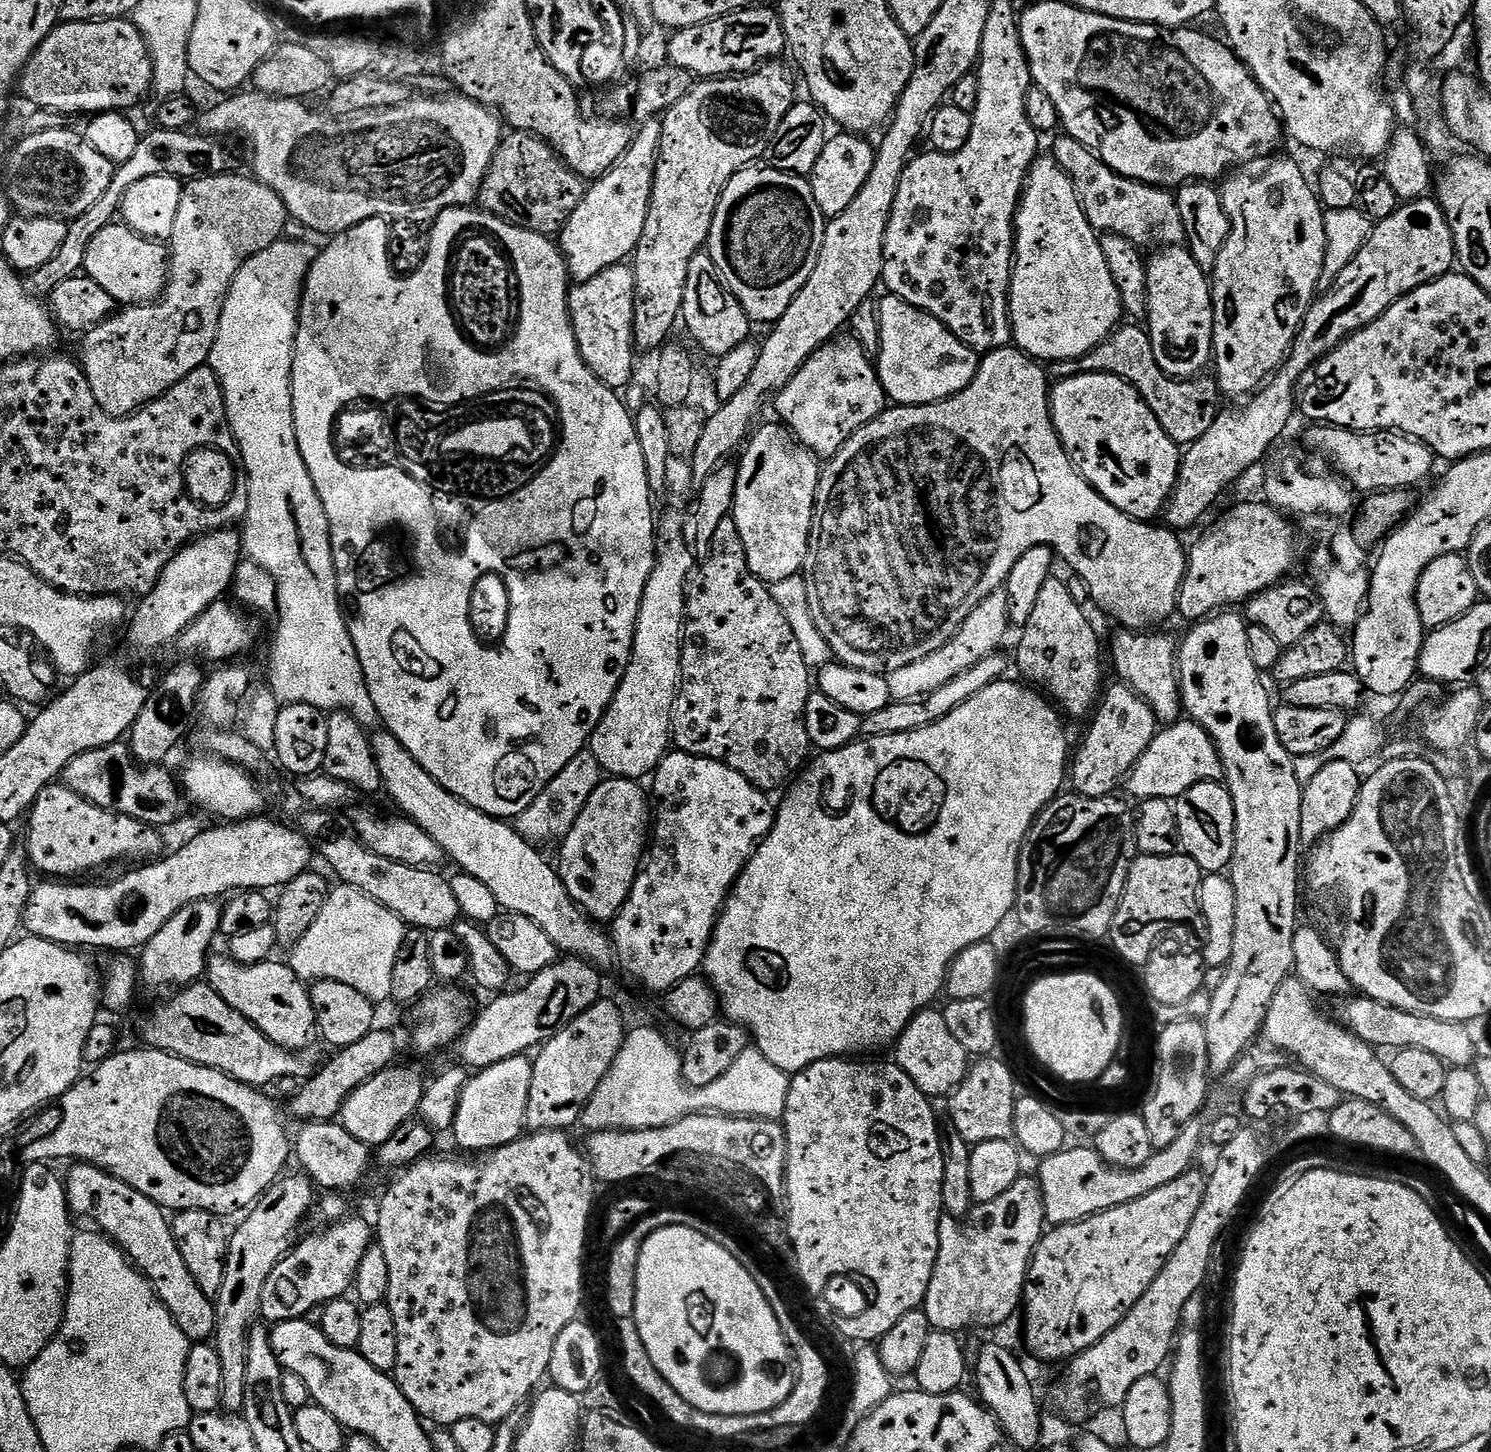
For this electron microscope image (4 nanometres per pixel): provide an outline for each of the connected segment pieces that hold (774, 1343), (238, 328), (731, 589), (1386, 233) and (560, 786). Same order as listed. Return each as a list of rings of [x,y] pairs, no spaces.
[[[670,1226],[658,1230],[646,1238],[646,1242],[640,1247],[640,1257],[638,1258],[638,1294],[636,1295],[634,1319],[638,1326],[638,1334],[642,1334],[642,1342],[646,1342],[646,1351],[650,1354],[654,1366],[658,1366],[658,1374],[662,1374],[662,1378],[666,1378],[666,1382],[670,1386],[674,1386],[674,1390],[678,1390],[678,1394],[682,1394],[682,1398],[686,1402],[690,1402],[690,1406],[694,1406],[697,1412],[749,1416],[769,1412],[782,1402],[786,1402],[794,1383],[794,1357],[792,1349],[789,1348],[786,1338],[782,1334],[781,1317],[778,1315],[777,1309],[772,1308],[770,1302],[766,1302],[766,1294],[762,1294],[758,1282],[754,1282],[750,1270],[746,1270],[746,1266],[742,1266],[742,1262],[738,1262],[738,1258],[734,1258],[734,1254],[730,1254],[730,1250],[726,1250],[722,1246],[718,1246],[718,1242],[706,1238],[706,1234],[686,1226]]]
[[[288,239],[275,240],[266,246],[266,250],[247,260],[242,270],[238,270],[220,315],[218,334],[208,355],[207,367],[214,370],[220,389],[224,391],[228,425],[236,439],[236,452],[238,460],[240,456],[243,475],[248,478],[248,509],[242,521],[242,552],[251,563],[262,566],[276,587],[276,641],[268,652],[266,687],[281,706],[314,706],[325,714],[349,712],[365,730],[372,730],[381,723],[381,718],[374,706],[374,698],[370,698],[370,690],[362,674],[362,662],[358,662],[358,650],[354,650],[354,642],[348,633],[346,612],[336,585],[326,510],[318,498],[318,490],[314,490],[310,470],[306,470],[306,462],[302,462],[302,450],[298,450],[298,434],[294,426],[292,359],[296,327],[300,324],[300,298],[304,295],[304,282],[318,252],[300,240]]]
[[[731,516],[722,518],[722,522],[714,534],[714,539],[710,542],[710,554],[699,565],[694,579],[689,583],[684,601],[684,611],[686,615],[680,645],[680,693],[676,695],[676,705],[672,711],[671,743],[688,756],[701,756],[707,760],[716,760],[719,764],[730,766],[730,770],[742,774],[755,788],[765,794],[772,794],[775,788],[783,789],[810,760],[808,752],[810,753],[812,743],[806,734],[806,722],[804,721],[806,702],[814,691],[813,681],[812,684],[808,681],[810,661],[802,654],[802,646],[798,642],[798,638],[794,638],[794,630],[790,630],[790,622],[786,622],[782,610],[778,610],[778,602],[774,602],[769,585],[765,584],[763,580],[759,580],[750,570],[746,558],[746,546],[742,546],[742,534],[738,534],[738,526]]]
[[[1423,198],[1401,203],[1396,212],[1379,221],[1373,227],[1362,250],[1358,250],[1358,254],[1350,262],[1350,266],[1346,266],[1346,270],[1338,274],[1334,286],[1327,289],[1313,303],[1312,309],[1308,311],[1302,322],[1296,341],[1292,343],[1292,348],[1288,351],[1288,357],[1276,369],[1268,383],[1245,403],[1249,403],[1245,408],[1232,408],[1229,412],[1228,409],[1221,411],[1220,415],[1212,421],[1210,430],[1206,430],[1206,434],[1202,434],[1198,442],[1187,445],[1183,449],[1176,489],[1172,492],[1168,507],[1162,513],[1163,523],[1173,530],[1194,527],[1215,506],[1216,499],[1223,494],[1224,488],[1230,487],[1247,468],[1254,467],[1271,450],[1272,443],[1287,430],[1292,415],[1297,415],[1298,412],[1298,389],[1316,365],[1338,348],[1343,340],[1379,318],[1395,300],[1402,299],[1418,286],[1448,275],[1453,271],[1456,263],[1454,238],[1446,214],[1440,209],[1439,199]]]
[[[591,750],[579,752],[574,758],[570,758],[570,762],[566,762],[566,770],[555,776],[538,794],[538,798],[534,798],[534,802],[530,802],[530,806],[526,806],[526,810],[515,817],[516,832],[537,846],[545,846],[550,840],[563,842],[570,834],[574,822],[578,822],[578,814],[582,814],[586,802],[590,802],[590,794],[594,794],[600,783],[602,769],[598,758],[594,758]]]

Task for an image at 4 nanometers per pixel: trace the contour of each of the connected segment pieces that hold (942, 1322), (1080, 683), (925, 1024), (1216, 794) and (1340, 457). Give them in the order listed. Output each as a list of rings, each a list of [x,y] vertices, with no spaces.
[[[1028,1174],[1021,1175],[1020,1180],[1014,1182],[1014,1186],[1010,1186],[1010,1190],[1006,1190],[1006,1194],[1002,1194],[1002,1198],[994,1198],[994,1202],[976,1204],[972,1211],[968,1213],[963,1223],[952,1216],[941,1215],[940,1225],[938,1226],[938,1258],[936,1259],[934,1274],[930,1278],[930,1286],[926,1290],[926,1298],[922,1305],[922,1310],[926,1314],[926,1318],[930,1322],[932,1329],[937,1332],[964,1334],[967,1328],[996,1328],[999,1324],[1006,1323],[1015,1312],[1017,1315],[1022,1308],[1024,1285],[1028,1283],[1028,1268],[1032,1265],[1032,1255],[1035,1254],[1036,1245],[1039,1244],[1040,1238],[1044,1235],[1045,1231],[1046,1217],[1040,1185],[1033,1177],[1031,1180]]]
[[[1063,579],[1048,580],[1038,593],[1038,603],[1034,605],[1030,618],[1022,626],[1021,632],[1024,633],[1016,648],[1014,664],[1020,667],[1021,674],[1025,676],[1023,679],[1029,685],[1042,690],[1043,695],[1055,701],[1065,713],[1087,717],[1097,707],[1105,684],[1100,640],[1084,611],[1085,605],[1074,602]]]
[[[925,1010],[917,1014],[894,1045],[894,1063],[908,1075],[910,1082],[918,1086],[929,1098],[951,1097],[956,1087],[968,1077],[970,1057],[966,1050],[950,1034],[943,1011]]]
[[[1211,780],[1190,786],[1175,801],[1183,855],[1198,862],[1201,873],[1220,874],[1232,863],[1234,854],[1234,802],[1223,783]]]
[[[1316,424],[1309,428],[1312,428],[1308,432],[1309,446],[1317,448],[1322,455],[1329,456],[1333,464],[1331,467],[1357,493],[1416,490],[1431,474],[1432,467],[1438,464],[1436,453],[1430,451],[1422,441],[1413,440],[1403,432],[1351,432],[1349,428],[1339,428],[1333,424]]]

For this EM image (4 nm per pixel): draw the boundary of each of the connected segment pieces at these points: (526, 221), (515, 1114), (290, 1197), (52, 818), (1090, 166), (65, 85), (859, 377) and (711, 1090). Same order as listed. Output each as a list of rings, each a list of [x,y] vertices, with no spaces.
[[[517,131],[508,135],[501,139],[500,146],[492,159],[492,165],[480,184],[479,207],[485,212],[494,214],[514,226],[530,230],[534,234],[555,237],[566,226],[570,214],[578,210],[578,202],[582,202],[586,191],[586,182],[578,174],[574,174],[574,170],[567,168],[556,151],[542,138],[532,136],[528,132]]]
[[[527,1055],[506,1058],[489,1068],[469,1075],[464,1082],[464,1089],[460,1091],[460,1101],[456,1117],[452,1123],[451,1135],[464,1148],[469,1148],[469,1153],[484,1154],[493,1148],[501,1148],[510,1142],[519,1140],[525,1131],[524,1123],[526,1098],[530,1096],[530,1078],[532,1077],[532,1060]]]
[[[285,1175],[276,1181],[251,1208],[244,1221],[228,1238],[228,1253],[224,1263],[222,1290],[214,1297],[214,1347],[222,1361],[222,1398],[220,1408],[228,1414],[240,1414],[246,1402],[246,1362],[248,1361],[248,1334],[260,1316],[262,1290],[275,1266],[289,1251],[288,1239],[304,1220],[312,1204],[314,1184],[308,1176]]]
[[[60,782],[49,784],[42,794],[38,794],[27,813],[27,820],[28,859],[37,873],[45,872],[48,878],[84,878],[87,872],[104,868],[115,860],[129,856],[136,860],[132,862],[148,862],[165,851],[155,827],[141,824],[139,820],[111,808],[94,806]]]
[[[1060,134],[1056,138],[1051,159],[1056,160],[1058,166],[1066,170],[1070,182],[1074,182],[1082,210],[1097,233],[1121,236],[1138,246],[1180,246],[1185,243],[1182,214],[1178,214],[1176,197],[1169,189],[1120,176],[1073,136]]]
[[[105,18],[103,20],[83,20],[77,24],[67,22],[61,23],[58,27],[45,38],[38,46],[38,50],[33,52],[28,63],[24,65],[23,72],[18,77],[18,92],[21,92],[30,103],[36,104],[37,109],[47,110],[53,114],[65,114],[64,112],[88,112],[87,114],[95,114],[97,112],[114,112],[117,110],[129,110],[147,92],[152,88],[152,59],[150,58],[150,50],[146,46],[146,42],[142,38],[142,34],[137,30],[135,24],[128,18]]]
[[[840,334],[822,345],[790,378],[788,385],[776,393],[774,404],[779,423],[783,424],[795,436],[796,441],[803,444],[813,456],[827,462],[842,450],[842,446],[859,428],[866,426],[874,418],[878,418],[886,408],[884,387],[880,385],[877,365],[873,357],[861,346],[851,334]]]
[[[629,1031],[606,1078],[602,1078],[598,1090],[584,1107],[583,1127],[588,1127],[589,1133],[637,1132],[673,1124],[683,1116],[704,1113],[761,1116],[764,1120],[783,1121],[790,1076],[778,1070],[778,1066],[762,1055],[759,1048],[748,1047],[734,1062],[734,1066],[730,1066],[730,1070],[718,1078],[718,1082],[695,1090],[684,1081],[681,1055],[681,1049],[675,1048],[663,1031],[657,1036],[635,1036]]]

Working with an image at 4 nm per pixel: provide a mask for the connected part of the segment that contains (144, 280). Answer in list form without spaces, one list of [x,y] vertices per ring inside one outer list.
[[[113,222],[98,230],[98,234],[94,234],[94,242],[90,242],[86,250],[83,271],[90,278],[94,278],[94,282],[98,282],[98,286],[102,286],[102,290],[106,290],[106,294],[110,294],[110,298],[114,298],[117,305],[139,306],[153,303],[164,295],[164,288],[168,285],[169,263],[169,249],[161,241],[147,240],[146,237],[130,230],[127,224]]]

